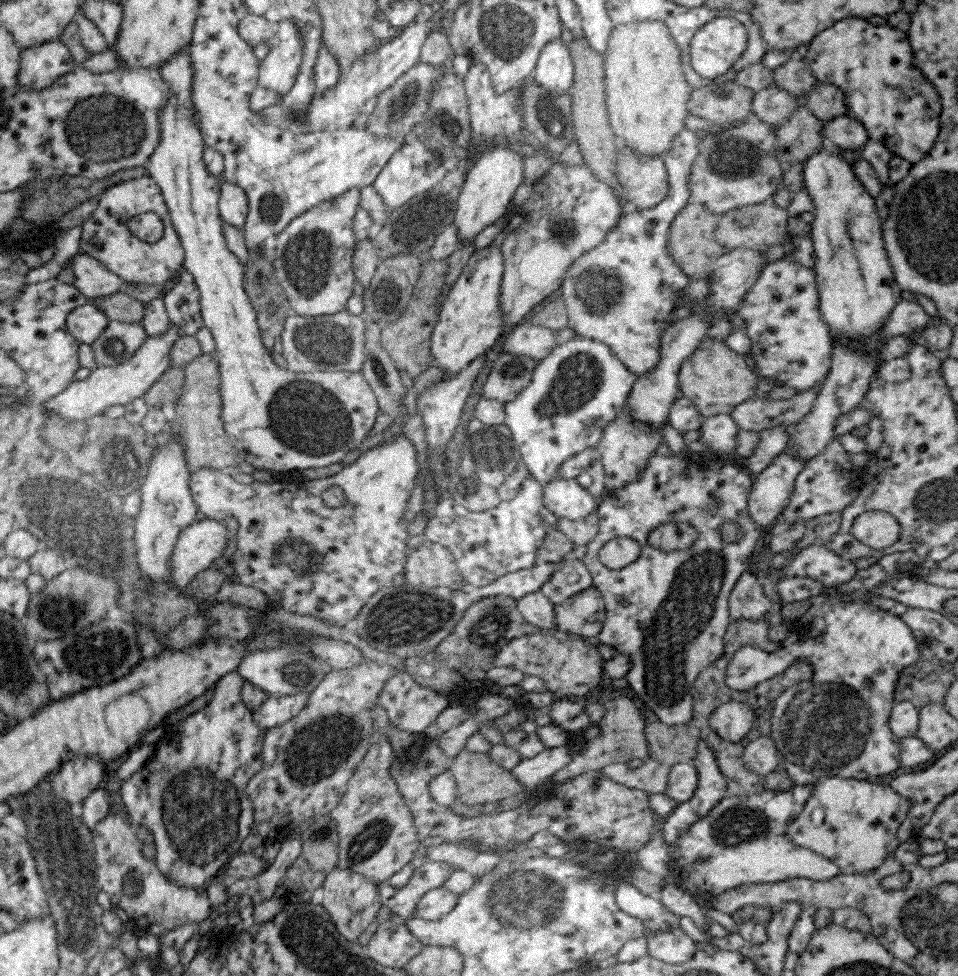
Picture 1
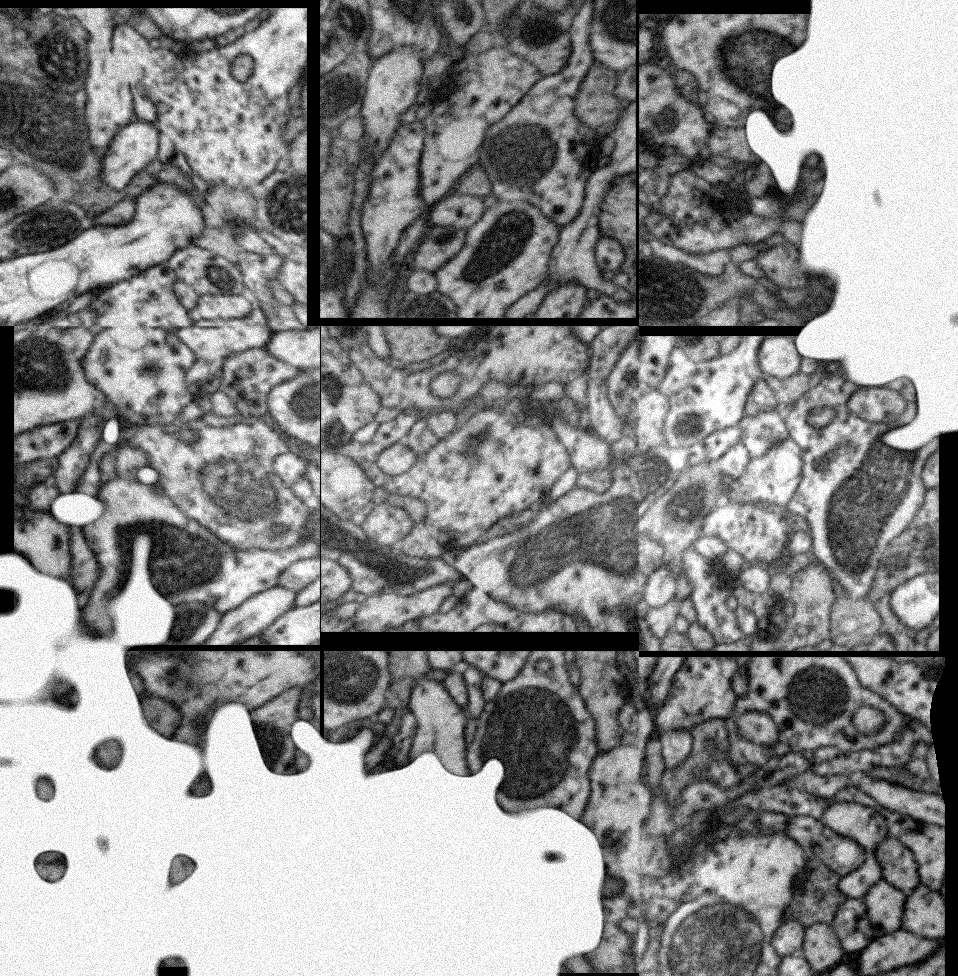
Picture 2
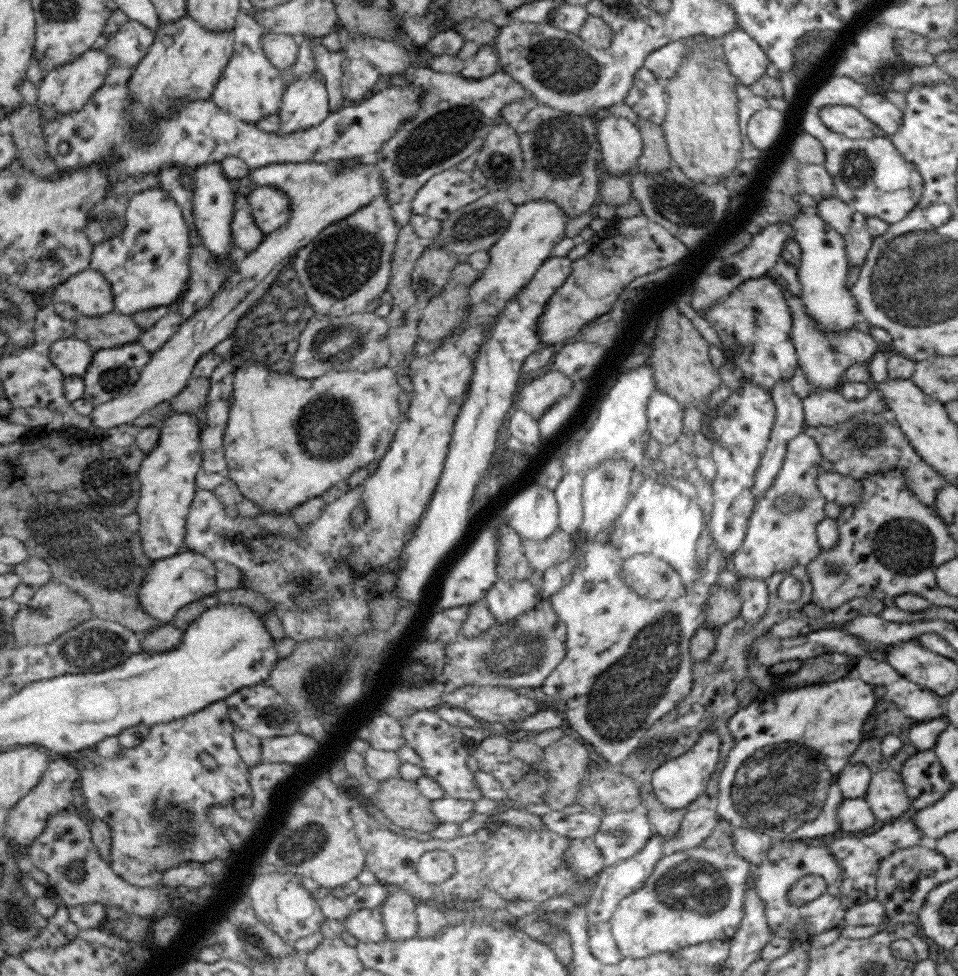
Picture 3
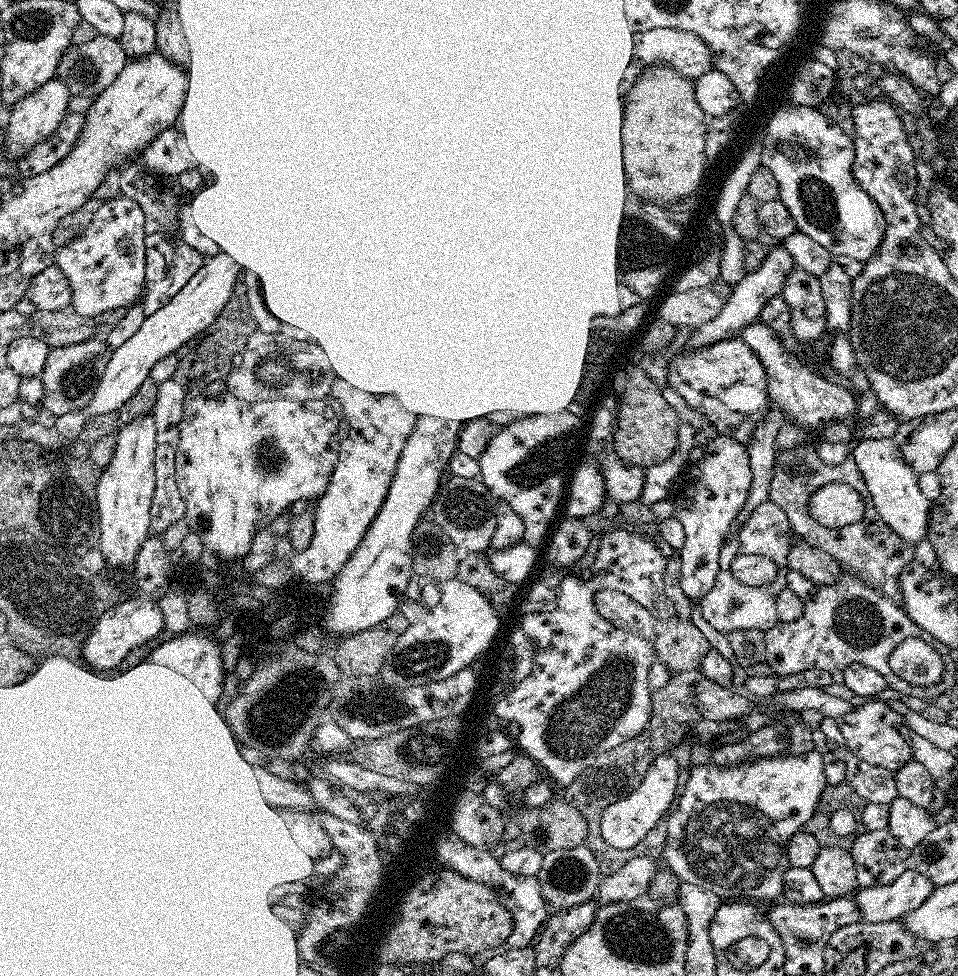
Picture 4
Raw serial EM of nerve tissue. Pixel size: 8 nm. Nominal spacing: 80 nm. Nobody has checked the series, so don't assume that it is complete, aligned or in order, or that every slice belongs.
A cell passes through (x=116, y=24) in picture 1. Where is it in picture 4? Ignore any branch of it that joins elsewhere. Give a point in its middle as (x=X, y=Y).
(x=107, y=18)

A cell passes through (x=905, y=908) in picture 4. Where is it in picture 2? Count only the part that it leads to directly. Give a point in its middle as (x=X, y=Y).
(x=898, y=949)

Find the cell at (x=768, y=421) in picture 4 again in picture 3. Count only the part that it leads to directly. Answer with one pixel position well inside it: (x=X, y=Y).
(x=790, y=416)

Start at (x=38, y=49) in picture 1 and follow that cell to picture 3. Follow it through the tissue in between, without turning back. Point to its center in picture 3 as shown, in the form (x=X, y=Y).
(x=63, y=91)

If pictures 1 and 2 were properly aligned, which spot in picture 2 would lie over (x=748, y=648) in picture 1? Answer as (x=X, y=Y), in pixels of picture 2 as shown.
(x=640, y=867)

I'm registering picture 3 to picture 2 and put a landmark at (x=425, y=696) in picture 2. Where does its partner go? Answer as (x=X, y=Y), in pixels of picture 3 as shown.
(x=803, y=221)

